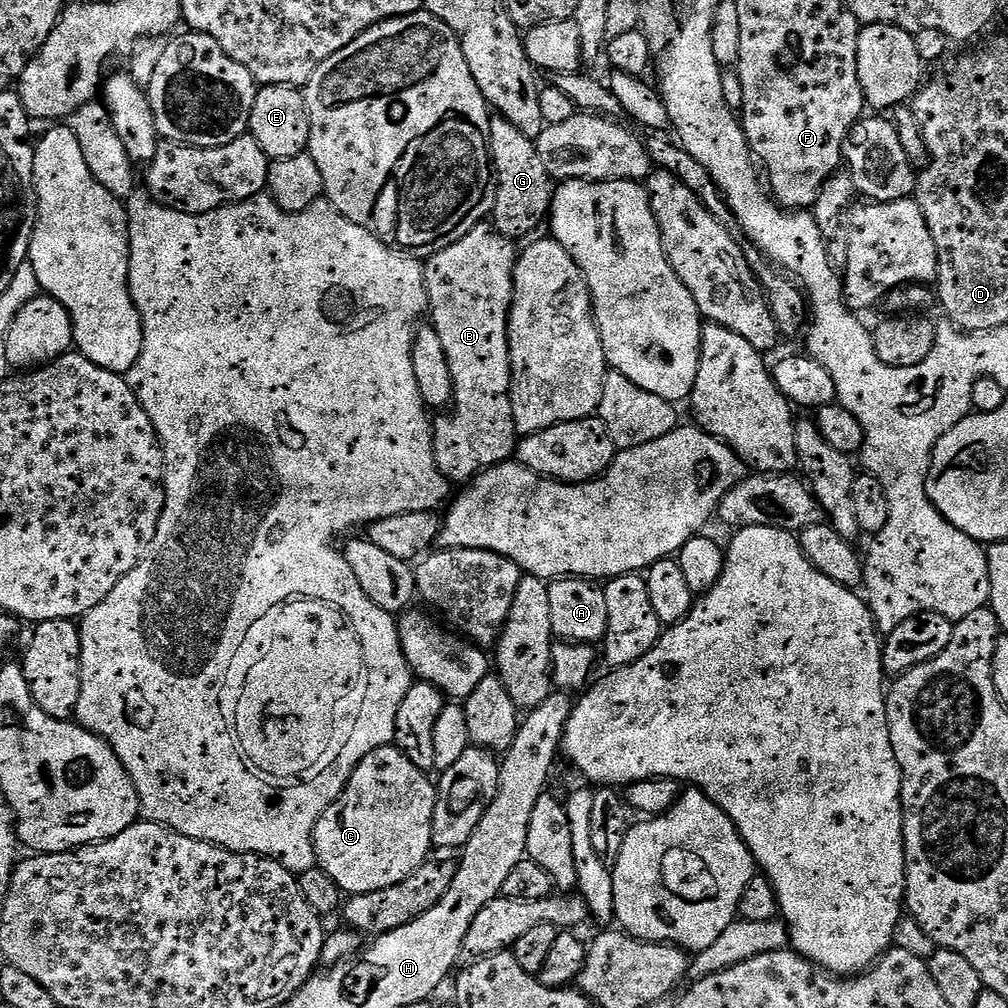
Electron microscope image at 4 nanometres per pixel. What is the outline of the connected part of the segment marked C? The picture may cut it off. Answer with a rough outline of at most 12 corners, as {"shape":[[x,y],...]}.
{"shape":[[395,746],[366,754],[312,835],[357,896],[429,859],[436,784]]}

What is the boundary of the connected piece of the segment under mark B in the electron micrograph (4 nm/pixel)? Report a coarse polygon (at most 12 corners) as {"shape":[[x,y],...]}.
{"shape":[[481,222],[424,264],[449,482],[513,459],[518,248]]}

